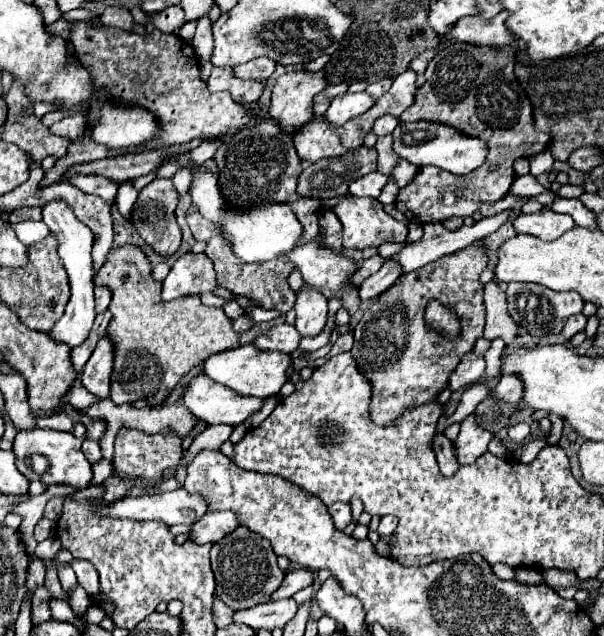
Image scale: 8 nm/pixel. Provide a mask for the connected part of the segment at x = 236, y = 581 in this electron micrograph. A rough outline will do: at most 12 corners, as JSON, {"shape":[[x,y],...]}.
{"shape":[[246,527],[210,551],[216,595],[234,611],[268,603],[284,571]]}

